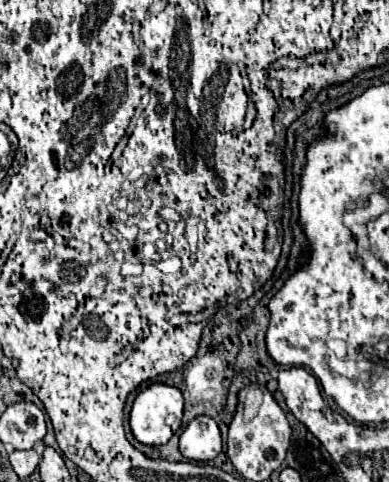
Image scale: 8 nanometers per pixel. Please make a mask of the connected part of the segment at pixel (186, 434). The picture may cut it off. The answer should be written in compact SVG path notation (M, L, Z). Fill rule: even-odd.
M194 418L180 436L180 452L184 458L196 462L214 460L222 452L222 438L214 418Z

